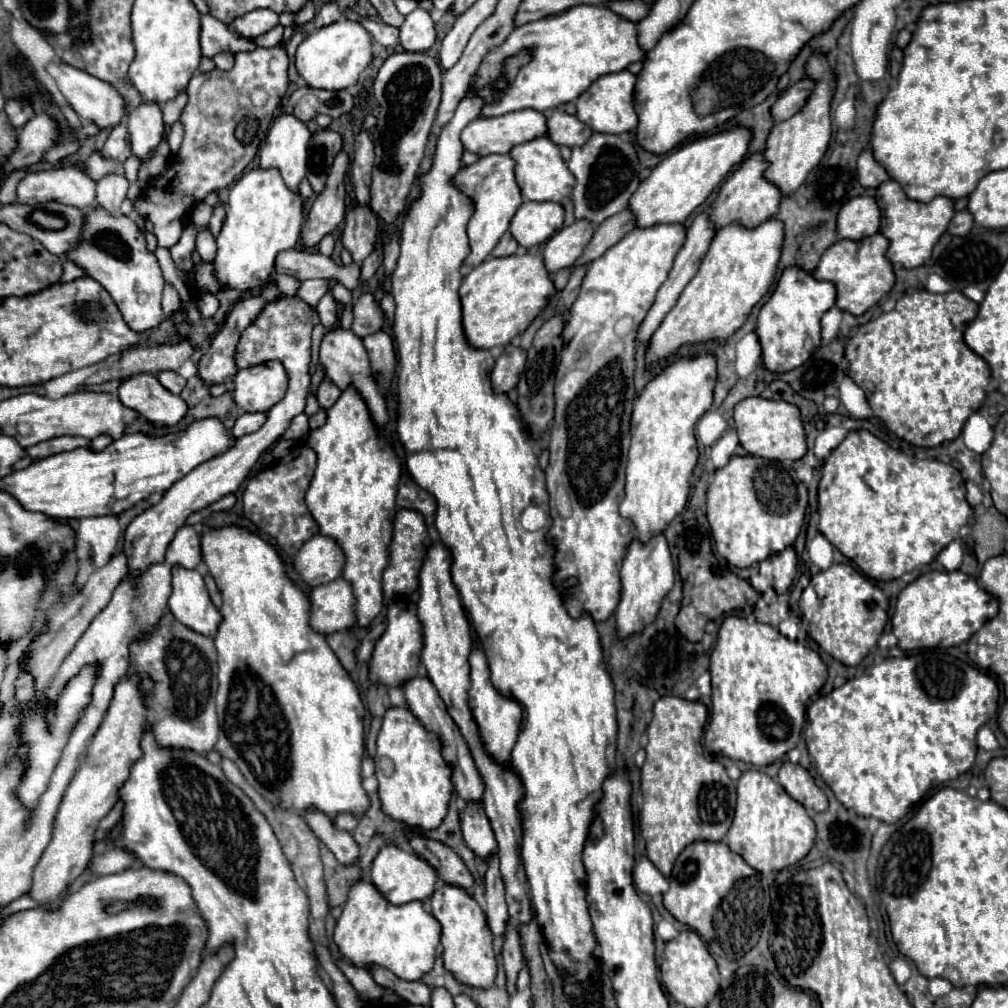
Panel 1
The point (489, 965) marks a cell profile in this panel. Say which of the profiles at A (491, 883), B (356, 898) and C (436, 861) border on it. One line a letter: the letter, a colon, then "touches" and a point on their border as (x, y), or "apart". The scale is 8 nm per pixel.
A: touches (487, 924)
B: touches (439, 927)
C: touches (458, 886)

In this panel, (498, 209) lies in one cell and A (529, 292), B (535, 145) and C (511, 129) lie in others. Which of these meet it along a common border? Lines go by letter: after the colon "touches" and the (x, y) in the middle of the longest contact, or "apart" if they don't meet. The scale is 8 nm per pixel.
A: touches (480, 262)
B: touches (514, 175)
C: touches (493, 153)

